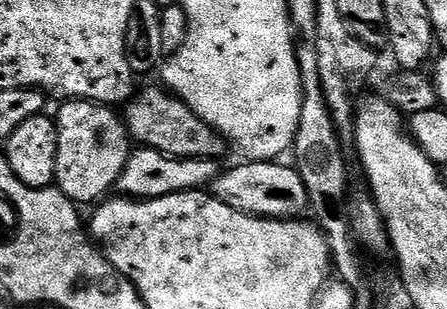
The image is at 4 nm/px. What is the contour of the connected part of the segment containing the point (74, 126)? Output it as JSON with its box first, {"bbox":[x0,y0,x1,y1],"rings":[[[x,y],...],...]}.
{"bbox":[54,100,134,206],"rings":[[[64,100],[61,105],[60,113],[54,116],[58,134],[55,187],[77,206],[95,205],[115,189],[134,151],[134,141],[128,135],[128,125],[121,113],[119,116],[116,113],[119,111],[109,105],[96,104],[92,100]]]}

